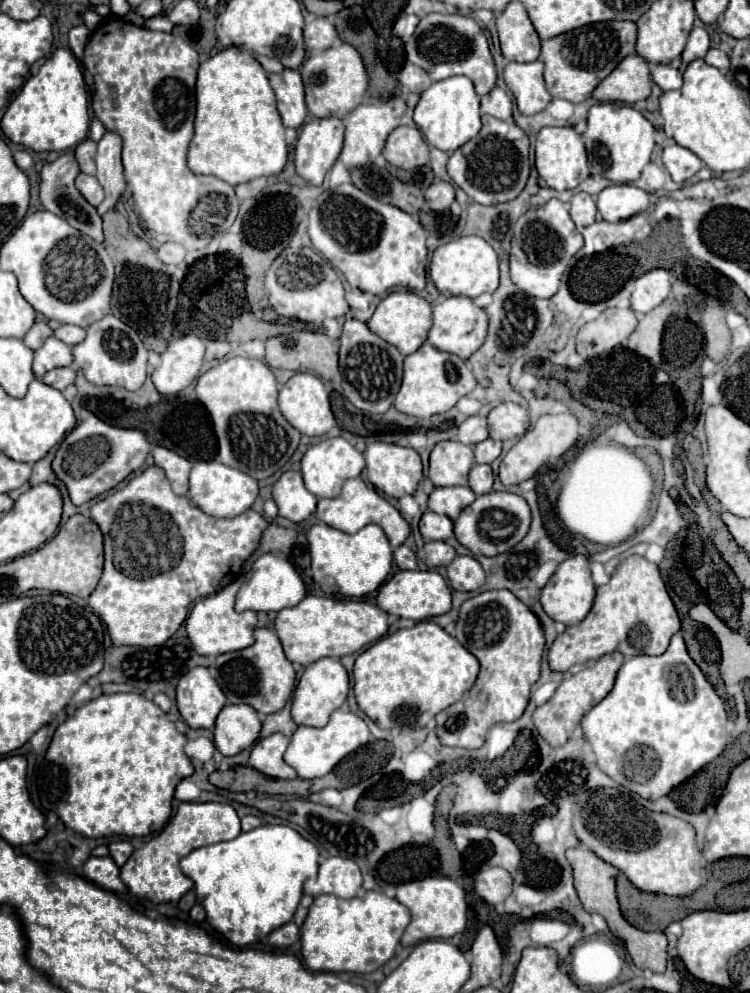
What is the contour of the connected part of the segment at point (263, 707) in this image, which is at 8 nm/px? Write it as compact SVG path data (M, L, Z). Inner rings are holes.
M256 629L254 631L256 643L242 649L232 651L216 657L216 683L224 691L228 703L248 703L258 713L276 713L280 711L286 701L290 699L296 683L296 673L292 669L292 663L286 659L280 639L276 631L272 629ZM262 697L262 703L260 703Z

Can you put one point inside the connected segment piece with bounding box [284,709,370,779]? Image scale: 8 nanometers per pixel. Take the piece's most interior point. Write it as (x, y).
(312, 752)

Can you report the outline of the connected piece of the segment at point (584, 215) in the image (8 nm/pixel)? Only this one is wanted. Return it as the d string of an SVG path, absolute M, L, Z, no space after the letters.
M578 193L570 201L570 217L578 227L592 225L596 221L596 203L592 195L588 193Z

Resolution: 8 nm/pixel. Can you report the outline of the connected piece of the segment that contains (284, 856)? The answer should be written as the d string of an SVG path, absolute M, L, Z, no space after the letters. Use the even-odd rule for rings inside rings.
M262 825L240 833L236 839L194 849L180 861L180 867L194 881L196 899L206 909L208 925L234 947L246 947L292 919L302 897L302 885L308 879L308 869L318 867L318 849L288 825Z

